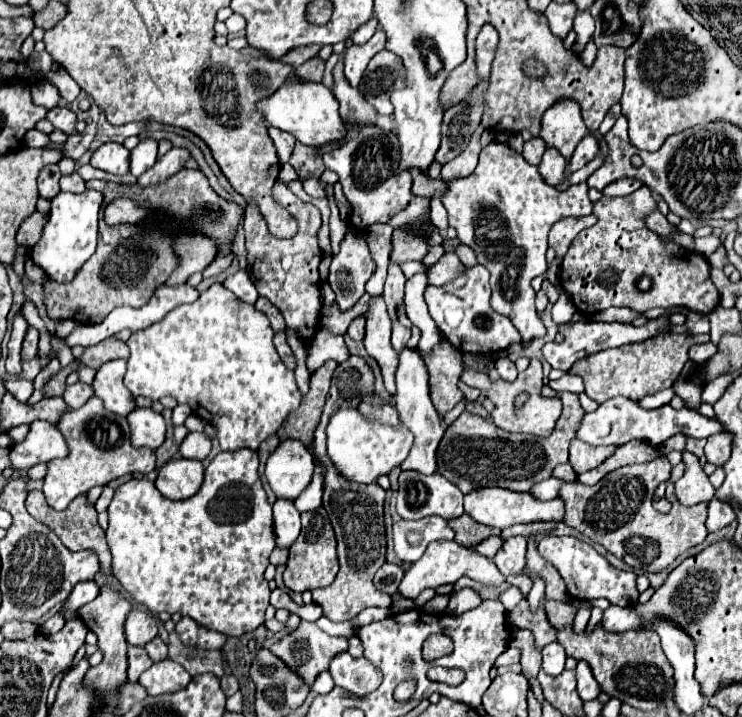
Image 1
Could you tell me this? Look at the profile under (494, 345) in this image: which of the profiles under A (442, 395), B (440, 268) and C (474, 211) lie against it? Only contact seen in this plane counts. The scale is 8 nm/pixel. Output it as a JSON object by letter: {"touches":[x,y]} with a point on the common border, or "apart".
{"A":{"touches":[453,345]},"B":{"touches":[446,281]},"C":{"touches":[491,304]}}

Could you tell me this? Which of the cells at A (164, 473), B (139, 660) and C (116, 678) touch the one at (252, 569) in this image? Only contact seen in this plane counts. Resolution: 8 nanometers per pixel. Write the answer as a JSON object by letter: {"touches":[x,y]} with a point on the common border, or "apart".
{"A":{"touches":[180,499]},"B":"apart","C":{"touches":[130,599]}}

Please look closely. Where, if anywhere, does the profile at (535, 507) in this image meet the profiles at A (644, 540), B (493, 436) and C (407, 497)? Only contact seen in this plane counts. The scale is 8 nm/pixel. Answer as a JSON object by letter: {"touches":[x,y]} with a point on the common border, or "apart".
{"A":{"touches":[563,506]},"B":{"touches":[499,487]},"C":{"touches":[462,504]}}

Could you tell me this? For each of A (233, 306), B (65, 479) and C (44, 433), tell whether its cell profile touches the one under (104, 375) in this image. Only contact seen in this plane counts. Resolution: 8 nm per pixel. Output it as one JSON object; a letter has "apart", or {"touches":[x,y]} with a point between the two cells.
{"A":{"touches":[123,380]},"B":{"touches":[107,408]},"C":"apart"}

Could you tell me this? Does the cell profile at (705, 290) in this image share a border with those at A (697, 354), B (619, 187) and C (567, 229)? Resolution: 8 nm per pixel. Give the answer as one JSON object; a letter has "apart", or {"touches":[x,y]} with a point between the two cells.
{"A":"apart","B":{"touches":[622,195]},"C":{"touches":[580,231]}}

